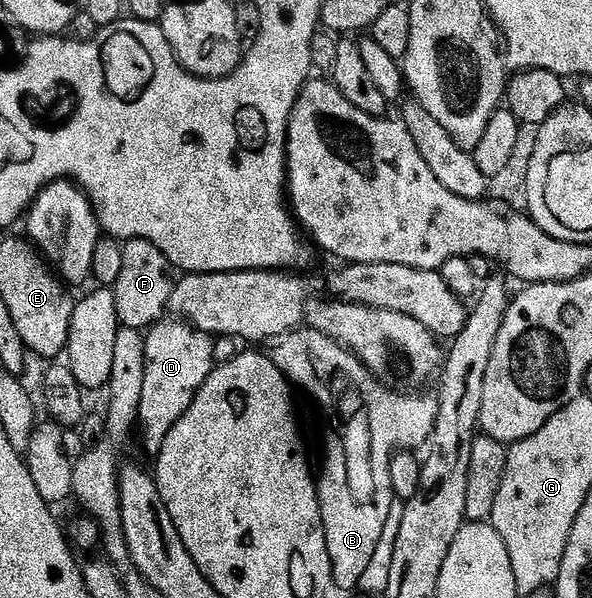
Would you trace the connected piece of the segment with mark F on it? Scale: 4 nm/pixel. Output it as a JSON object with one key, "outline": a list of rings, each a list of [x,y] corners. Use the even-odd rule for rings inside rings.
{"outline":[[[125,241],[123,247],[125,250],[121,253],[121,270],[117,273],[117,285],[112,286],[117,319],[124,328],[126,325],[129,329],[145,331],[166,312],[169,293],[174,287],[174,282],[169,281],[171,269],[165,256],[154,249],[151,243]]]}

